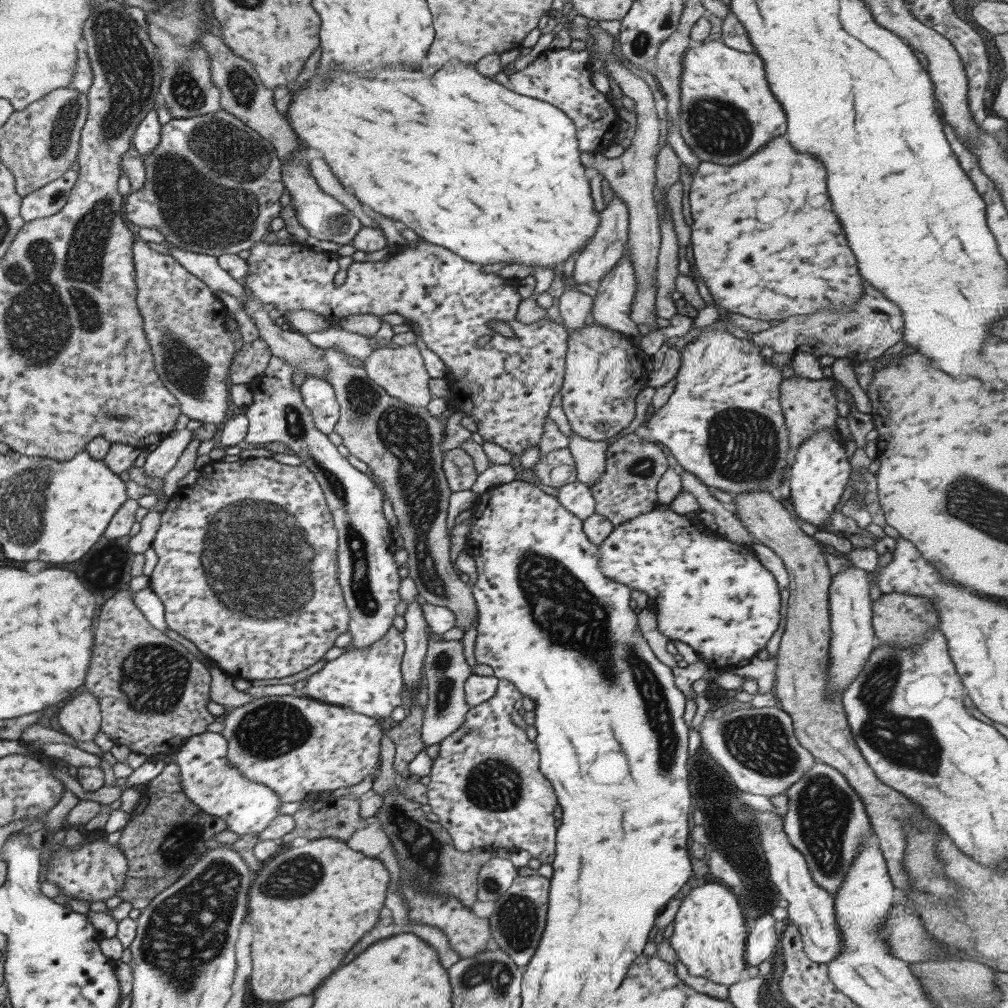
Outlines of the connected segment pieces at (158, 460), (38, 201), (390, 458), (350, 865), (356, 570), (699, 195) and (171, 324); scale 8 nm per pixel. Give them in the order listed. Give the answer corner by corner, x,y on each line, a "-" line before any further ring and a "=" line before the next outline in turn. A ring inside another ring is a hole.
182,429
169,432
169,434
155,446
155,449
146,456
142,468
145,470
147,476
162,479
178,461
181,451
185,449
189,441
191,441
189,430
=
69,169
59,178
22,197
19,209
21,218
24,222
29,222
53,216
65,204
76,180
77,172
=
325,349
322,360
326,365
326,382
333,388
337,405
339,405
339,416
334,433
341,437
341,444
347,448
351,456
365,462
371,474
375,476
375,480
385,491
397,518
403,548
407,552
407,572
415,581
418,594
429,604
451,610
451,613
455,615
455,626
462,627
464,632
467,631
476,616
476,604
470,587
459,579
449,558
450,549
445,529
445,517
448,499
452,492
449,491
441,466
443,457
441,441
447,420
454,413
455,407
445,409
439,418
433,418
423,406
413,406
387,396
366,376
364,368
351,366
339,351
=
335,838
308,841
262,864
254,873
247,894
247,914
253,926
251,992
261,1000
289,1000
299,994
311,994
311,990
339,966
345,952
375,926
379,910
383,908
387,882
389,874
377,858
354,852
=
271,356
268,366
262,375
253,376
249,380
249,392
252,400
242,409
245,419
248,421
247,433
243,441
250,444
263,444
269,442
283,442
299,458
301,465
307,467
321,491
324,493
325,503
333,517
333,527
337,531
337,581
343,593
345,606
349,611
349,622
347,631
351,634
354,648
361,649
371,646
373,642
379,641
391,628
393,616
395,616
395,605
399,602
397,589
399,588
399,575
397,566
393,560
393,539
391,528
381,511
381,494
375,483
364,473
353,467
346,458
339,455
336,446
329,441
328,436
322,434
313,423
309,409
303,405
298,388
293,386
291,375
293,368
285,363
285,360
277,356
=
785,135
769,139
752,156
729,166
699,162
687,198
691,216
690,245
694,267
713,302
727,312
776,323
791,315
815,314
829,307
851,307
863,293
863,282
845,233
825,188
825,165
791,147
=
146,242
132,244
135,305
153,356
154,370
179,404
181,414
201,423
218,424
227,412
225,386
233,359
233,342
223,327
229,314
211,289
187,272
172,256
153,251

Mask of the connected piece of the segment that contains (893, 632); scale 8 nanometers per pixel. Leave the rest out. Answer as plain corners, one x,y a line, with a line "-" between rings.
901,592
881,594
872,601
871,612
871,626
878,644
881,642
889,643
889,646
891,644
921,645
925,632
939,626
933,604
923,596
911,596
911,594
901,594

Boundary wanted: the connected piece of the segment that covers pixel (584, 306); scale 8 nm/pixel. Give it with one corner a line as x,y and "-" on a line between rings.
571,282
564,285
563,293
558,298
558,310
564,321
564,328
569,333
583,327
589,321
592,298
571,287

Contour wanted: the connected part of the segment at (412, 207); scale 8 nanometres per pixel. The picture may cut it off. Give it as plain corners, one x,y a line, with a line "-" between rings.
449,59
437,72
425,76
419,70
409,70
403,66
395,66
393,70
379,68
379,72
327,72
325,78
313,76
303,88
291,96
287,110
282,114
289,128
308,148
321,152
321,158
329,166
331,174
344,189
350,191
355,198
369,206
371,210
387,218
399,220
409,230
413,230
423,241
443,247
453,253
480,265
505,261
508,264
525,264
534,270
536,265
548,268
559,268
564,260
576,251
585,248
587,241
593,237
599,212
596,212
589,198
589,180
585,178
583,164
579,163
577,136
573,122
558,108
536,98
521,96
494,81
490,76
481,75
474,65
467,65
459,59

